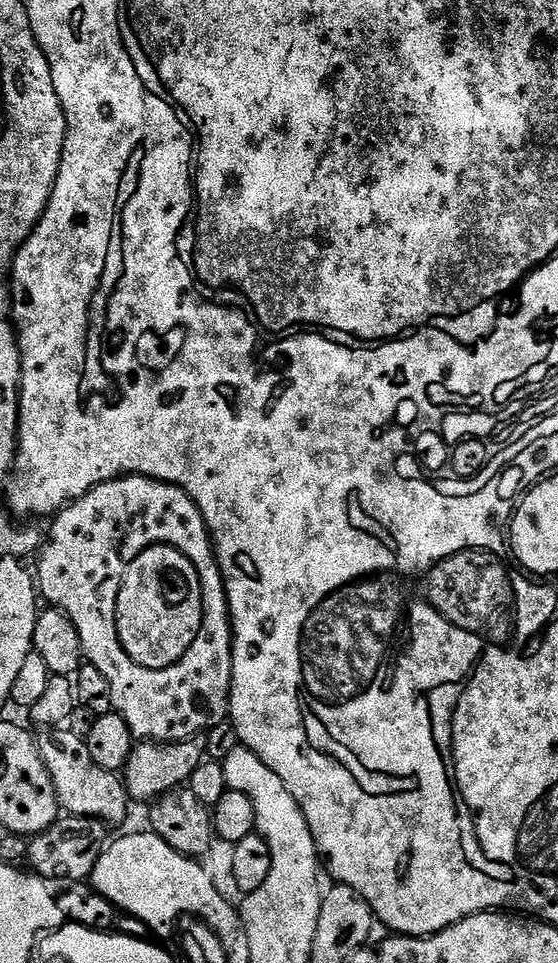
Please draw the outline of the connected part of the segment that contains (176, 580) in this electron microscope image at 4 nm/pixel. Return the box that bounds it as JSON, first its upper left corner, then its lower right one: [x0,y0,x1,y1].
[116,544,203,669]

